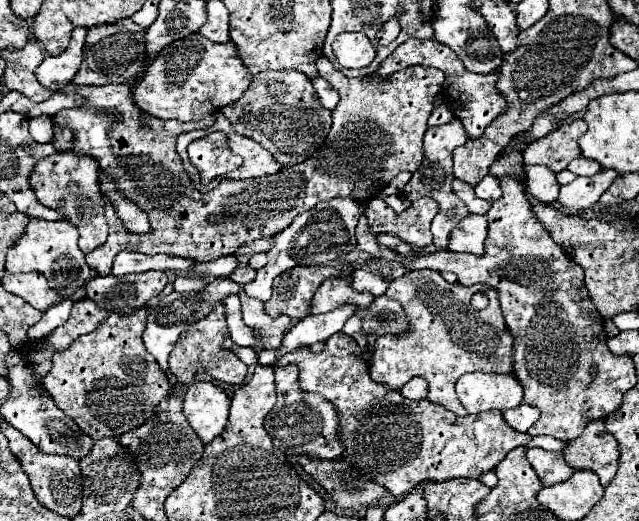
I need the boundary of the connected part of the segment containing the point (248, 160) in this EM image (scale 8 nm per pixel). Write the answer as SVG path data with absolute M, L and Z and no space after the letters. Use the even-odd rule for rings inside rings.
M217 112L217 122L209 130L205 130L205 132L215 132L215 130L225 132L227 140L231 142L233 152L243 158L243 166L239 166L237 170L233 170L233 178L235 180L261 178L261 176L275 174L275 172L281 170L281 166L275 162L275 158L265 148L261 148L261 144L257 144L251 138L235 134L233 126L229 124L229 120L225 118L223 112Z

